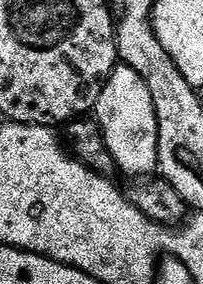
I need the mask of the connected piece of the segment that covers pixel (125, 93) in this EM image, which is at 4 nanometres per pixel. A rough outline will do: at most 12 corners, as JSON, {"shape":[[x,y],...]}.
{"shape":[[117,63],[94,109],[113,165],[158,168],[150,89]]}

